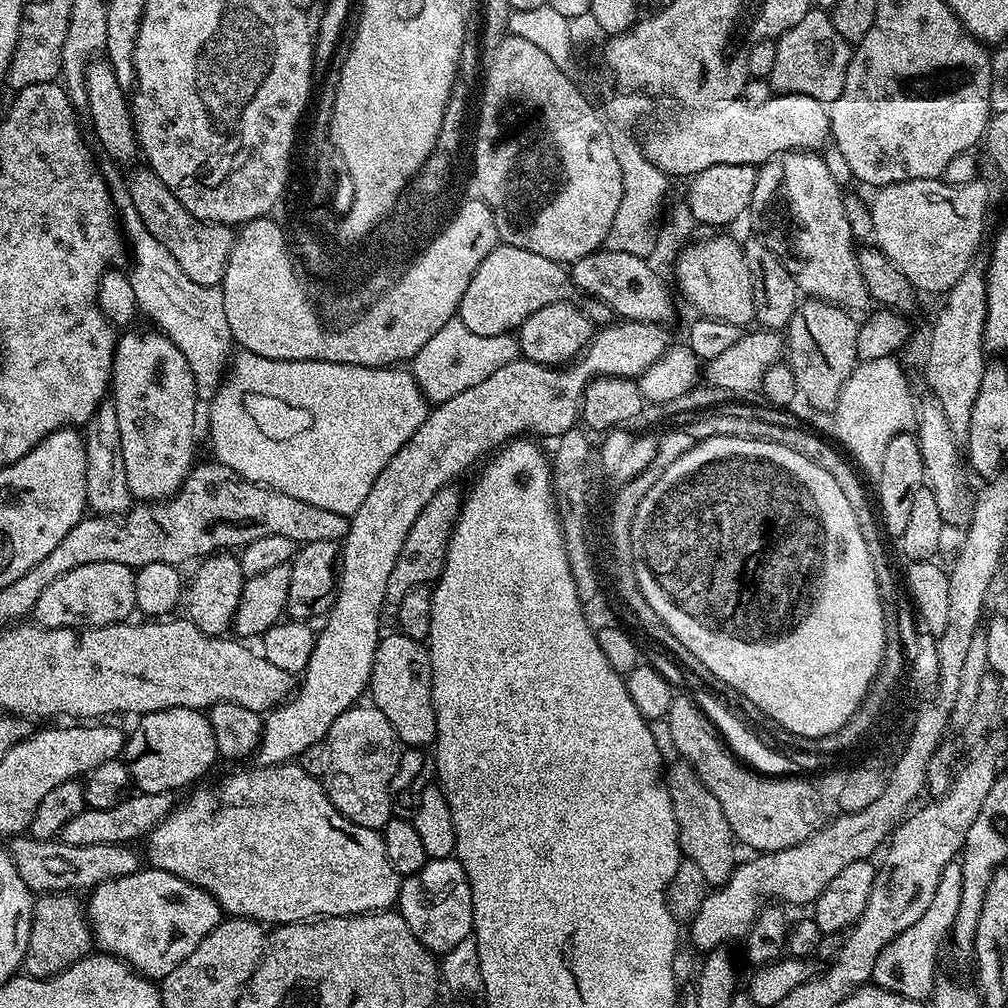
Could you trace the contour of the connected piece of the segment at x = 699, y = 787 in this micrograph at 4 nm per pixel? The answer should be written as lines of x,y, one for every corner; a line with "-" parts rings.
677,759
676,764
667,765
666,783
672,799
672,809
676,825
680,831
681,853
698,870
702,870
705,885
719,886
725,884
738,863
736,857
737,841
730,830
730,822
726,822
726,814
722,814
722,806
718,806
718,798
706,790
702,778
685,760

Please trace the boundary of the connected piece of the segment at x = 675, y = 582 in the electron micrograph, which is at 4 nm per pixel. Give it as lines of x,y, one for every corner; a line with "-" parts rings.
707,436
704,440
696,440
682,458
666,466
654,486
650,486
636,507
632,534
634,573
641,594
650,606
654,606
654,614
662,618
670,634
674,634
674,638
678,638
678,642
682,642
712,676
717,676
725,689
733,688
750,698
762,714
774,718
774,722
787,732
815,740
837,732
858,710
884,663
886,613
880,601
880,584
876,581
878,569
872,565
862,530
858,530
858,518
854,518
846,494
842,494
830,470
822,470
818,462
810,462
810,458
798,450
769,440
754,440
750,436

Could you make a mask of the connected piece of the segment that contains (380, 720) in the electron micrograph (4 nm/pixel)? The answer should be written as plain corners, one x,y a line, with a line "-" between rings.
353,705
340,714
325,736
329,769
322,777
322,786
331,804
347,820
379,831
394,812
389,784
396,773
402,746
389,719
375,705
362,705

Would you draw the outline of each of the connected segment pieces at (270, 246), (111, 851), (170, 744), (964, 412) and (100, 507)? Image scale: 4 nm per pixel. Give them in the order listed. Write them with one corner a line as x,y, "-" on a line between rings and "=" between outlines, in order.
479,198
466,201
465,204
453,214
452,221
429,242
428,249
426,249
417,260
413,259
411,263
408,264
405,272
398,278
396,284
388,291
380,294
380,296
373,301
371,307
359,313
358,318
360,318
360,321
356,324
356,332
331,332
331,330
316,317
315,310
308,305
308,292
300,285
300,280
296,277
297,269
294,267
293,258
288,252
287,243
284,241
281,221
279,219
272,219
273,217
271,215
259,216
257,220
249,220
247,224
243,225
243,227
235,233
232,241
232,249
230,250
230,258
226,262
226,270
224,271
222,281
224,305
226,306
226,322
230,322
233,341
235,341
243,351
253,352
262,358
270,358
271,360
325,360
326,362
334,362
335,364
357,364
358,366
366,366
367,368
396,366
404,362
400,360
411,362
415,356
419,354
419,351
426,346
426,342
430,341
430,338
434,337
434,334
437,334
438,330
442,329
443,324
448,319
457,315
462,294
466,294
466,286
470,286
470,278
478,270
482,258
486,258
486,254
490,254
490,250
495,248
498,243
496,223
494,222
494,214
492,211
490,211
490,209
484,205
483,200
=
17,834
7,841
6,847
8,857
14,862
14,870
18,870
18,878
22,878
34,894
87,893
102,882
126,878
142,867
141,853
139,856
132,844
74,846
60,838
35,840
30,834
=
170,708
161,712
145,712
136,729
126,736
122,759
127,764
132,783
141,792
175,793
176,788
195,785
218,760
214,730
203,711
190,708
=
979,263
973,264
954,282
954,286
943,297
944,305
932,324
932,333
928,336
928,357
924,360
924,380
928,383
931,399
942,406
942,414
946,414
946,422
956,438
967,437
970,426
970,410
974,406
974,398
978,394
978,385
982,383
982,374
986,363
986,345
984,342
984,322
986,316
986,275
=
110,400
100,404
87,423
83,425
86,450
86,490
88,508
95,515
122,516
132,505
126,468
122,455
122,438
119,437
117,408

